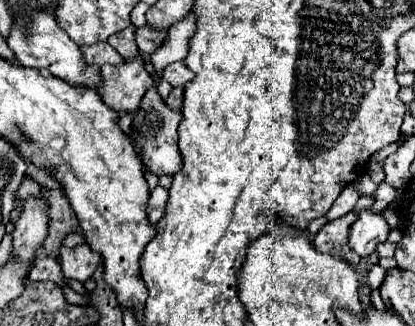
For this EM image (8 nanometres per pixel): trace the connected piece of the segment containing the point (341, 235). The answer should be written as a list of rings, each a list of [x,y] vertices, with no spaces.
[[[349,211],[339,219],[327,221],[321,227],[321,231],[313,237],[315,247],[319,247],[319,251],[343,255],[343,259],[347,259],[351,265],[357,265],[361,257],[349,245],[349,229],[357,217],[359,217],[359,211]]]

